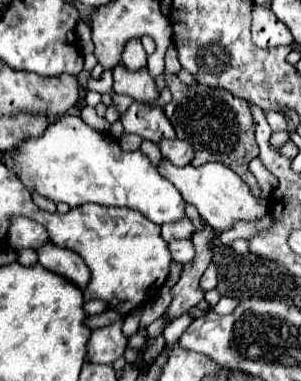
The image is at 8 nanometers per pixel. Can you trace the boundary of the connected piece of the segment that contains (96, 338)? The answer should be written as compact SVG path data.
M116 321L108 327L94 329L88 341L88 361L112 365L122 357L126 349L126 337L122 333L122 321Z

